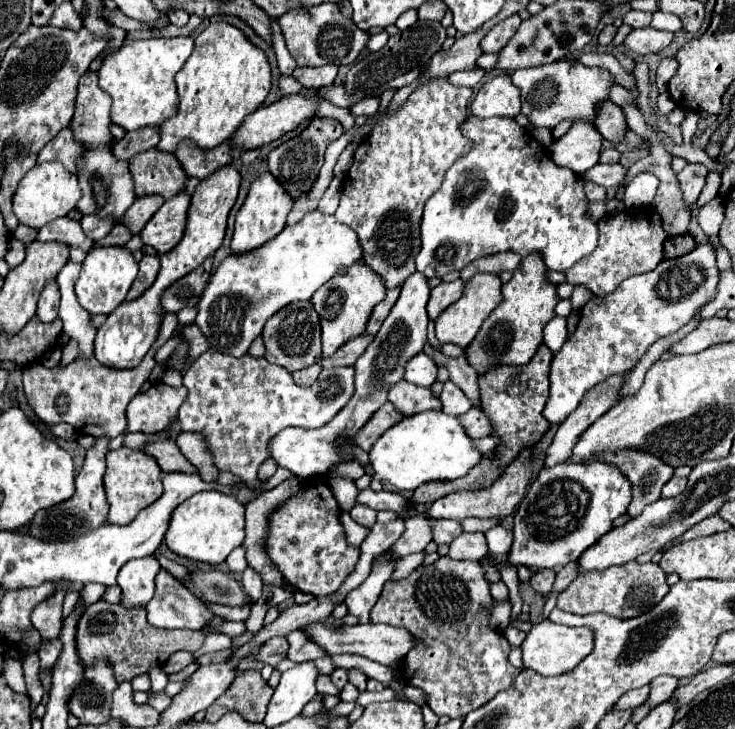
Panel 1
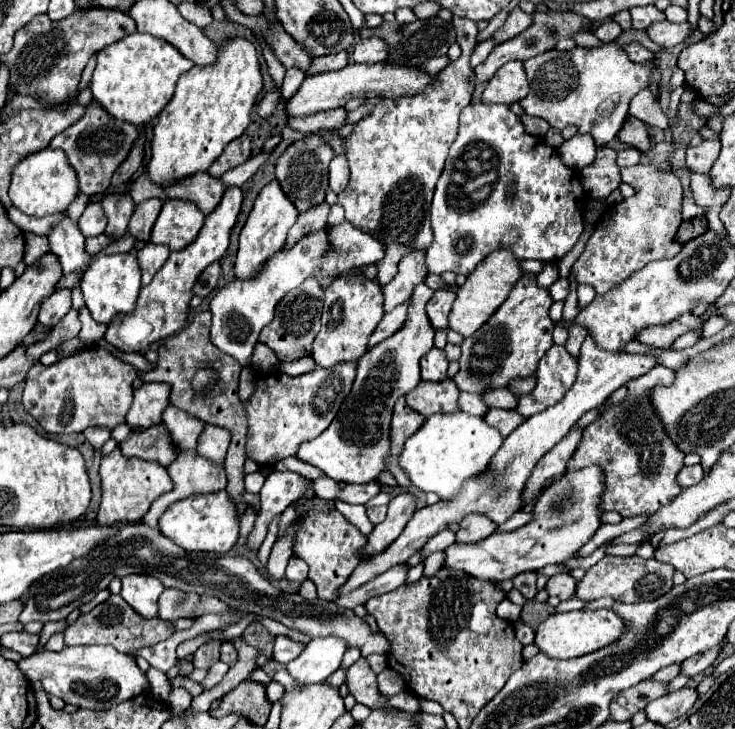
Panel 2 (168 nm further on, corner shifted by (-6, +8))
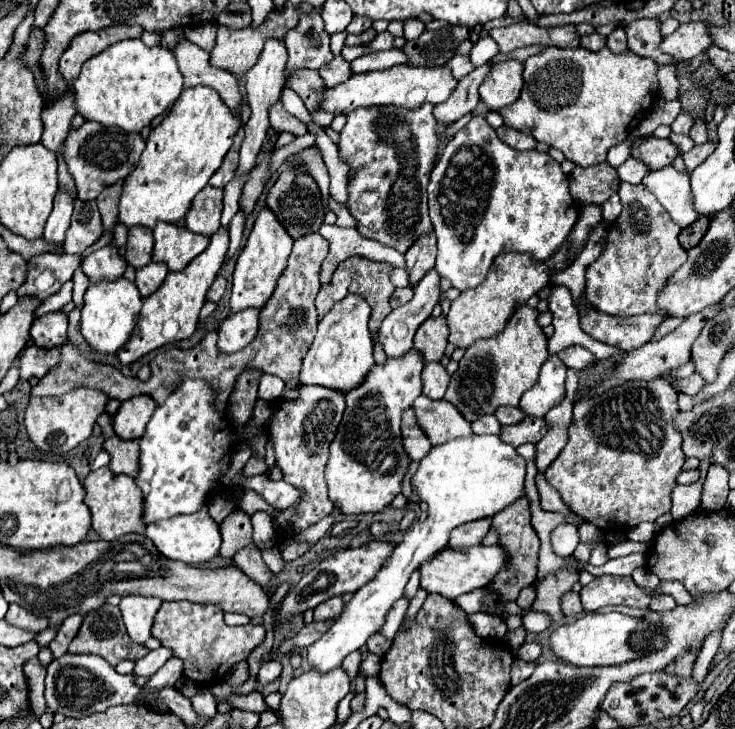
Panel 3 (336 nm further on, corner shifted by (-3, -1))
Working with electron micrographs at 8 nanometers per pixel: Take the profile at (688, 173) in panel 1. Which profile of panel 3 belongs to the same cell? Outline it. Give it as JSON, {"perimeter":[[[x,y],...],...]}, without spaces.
{"perimeter":[[[706,142],[706,144],[700,144],[700,146],[694,146],[690,152],[682,154],[684,158],[684,164],[686,164],[686,170],[692,172],[696,166],[700,166],[712,152],[714,152],[714,144],[712,142]]]}

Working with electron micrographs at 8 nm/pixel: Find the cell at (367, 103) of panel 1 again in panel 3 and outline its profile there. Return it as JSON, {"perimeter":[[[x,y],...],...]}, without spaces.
{"perimeter":[[[276,102],[272,106],[272,112],[270,112],[270,124],[272,128],[276,128],[278,132],[290,132],[294,136],[304,136],[308,132],[308,124],[300,122],[298,118],[294,118],[292,114],[288,114],[280,102]]]}

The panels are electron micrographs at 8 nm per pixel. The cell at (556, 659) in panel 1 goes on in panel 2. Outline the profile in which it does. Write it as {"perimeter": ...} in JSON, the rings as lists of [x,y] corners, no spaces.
{"perimeter":[[[581,609],[569,613],[555,613],[539,625],[535,635],[535,645],[549,657],[573,659],[615,643],[623,635],[623,631],[625,631],[625,623],[621,615],[611,609],[595,609],[595,611]]]}

